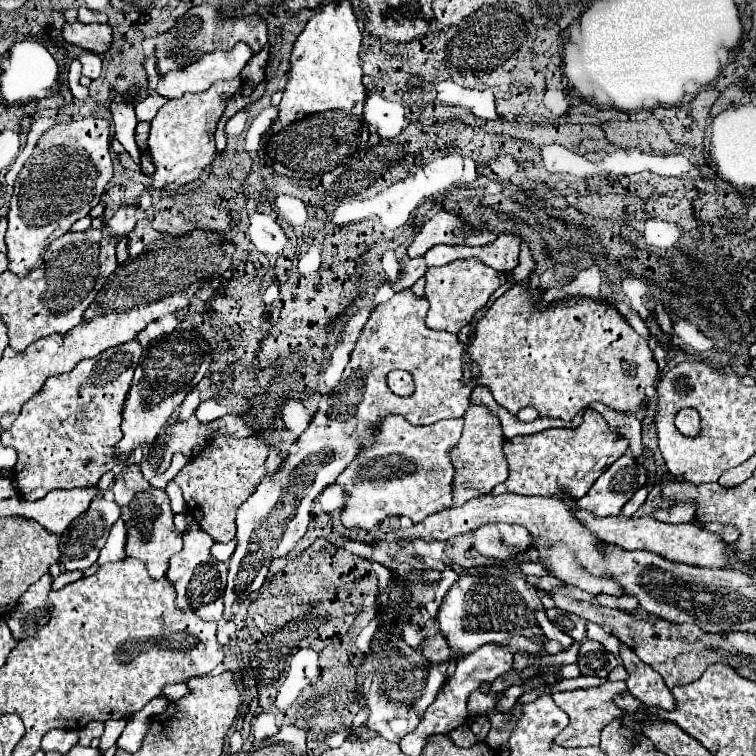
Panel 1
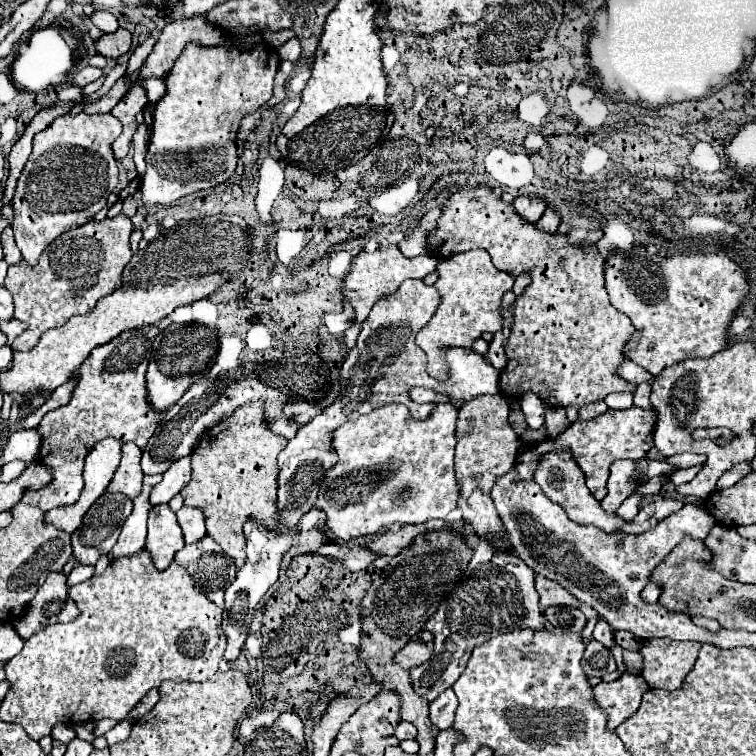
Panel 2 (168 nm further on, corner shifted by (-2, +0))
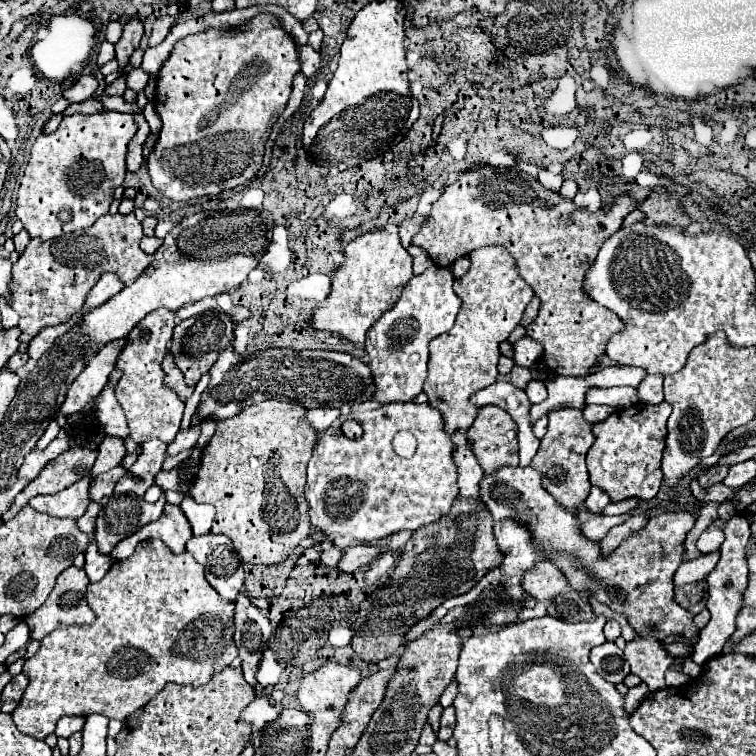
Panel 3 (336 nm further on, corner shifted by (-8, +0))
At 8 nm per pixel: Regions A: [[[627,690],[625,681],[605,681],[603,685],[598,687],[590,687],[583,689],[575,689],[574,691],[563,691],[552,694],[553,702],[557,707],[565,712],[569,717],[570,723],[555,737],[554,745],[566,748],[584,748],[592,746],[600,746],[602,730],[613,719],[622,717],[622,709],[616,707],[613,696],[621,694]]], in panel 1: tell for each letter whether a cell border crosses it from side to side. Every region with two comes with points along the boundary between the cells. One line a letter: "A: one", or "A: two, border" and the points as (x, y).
A: one

